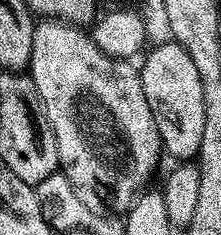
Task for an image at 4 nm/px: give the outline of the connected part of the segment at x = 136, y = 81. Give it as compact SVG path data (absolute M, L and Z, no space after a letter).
M50 19L40 20L35 26L29 74L35 93L47 111L45 119L55 131L59 169L76 189L104 197L115 211L127 211L139 200L150 186L147 184L161 158L157 123L153 123L153 111L149 111L145 91L141 91L139 69L131 64L130 60L105 55L80 26Z

